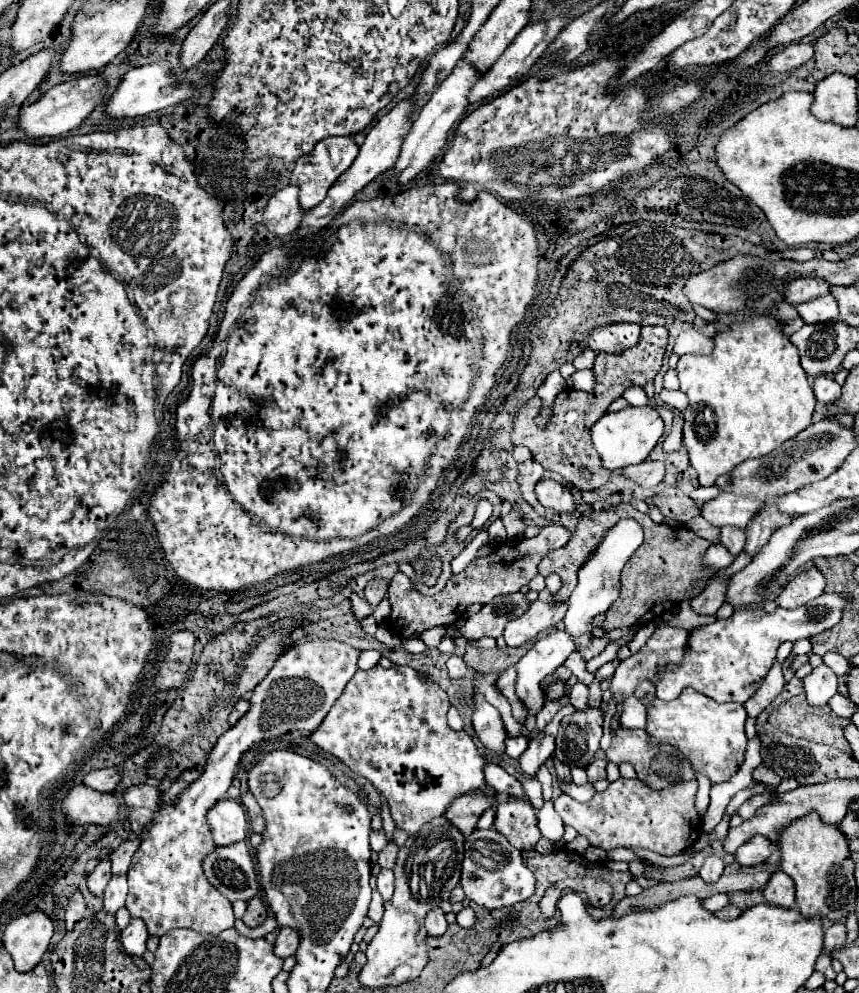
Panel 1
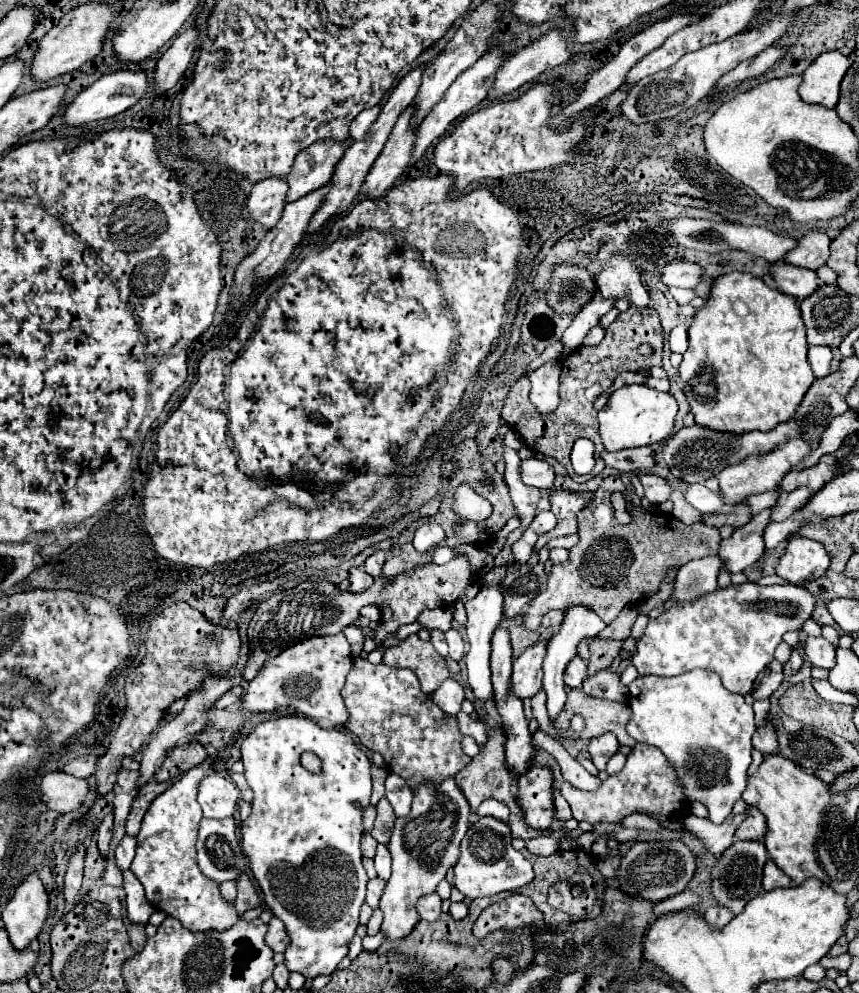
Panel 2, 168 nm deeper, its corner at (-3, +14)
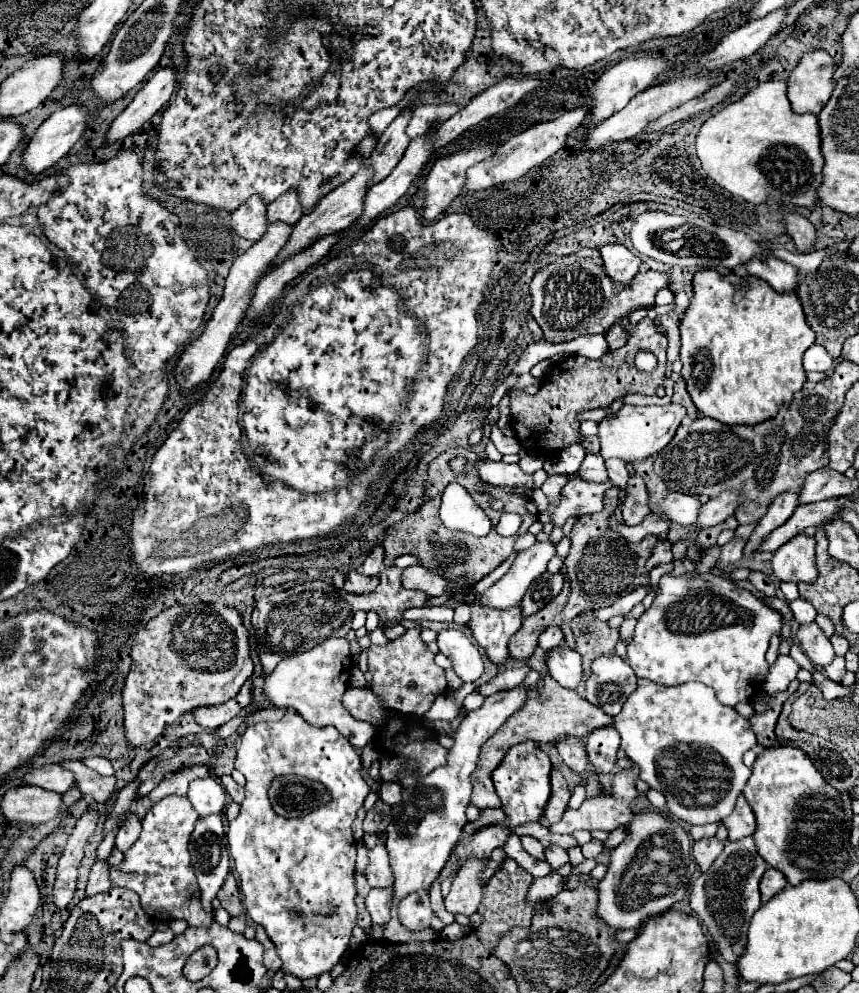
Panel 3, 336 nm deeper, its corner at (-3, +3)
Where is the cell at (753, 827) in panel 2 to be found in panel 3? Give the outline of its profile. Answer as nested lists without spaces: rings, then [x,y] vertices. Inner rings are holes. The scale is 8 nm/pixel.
[[[738,796],[734,812],[722,820],[722,824],[728,828],[728,840],[740,840],[744,836],[752,836],[756,830],[756,820],[752,808],[746,804],[744,796]]]

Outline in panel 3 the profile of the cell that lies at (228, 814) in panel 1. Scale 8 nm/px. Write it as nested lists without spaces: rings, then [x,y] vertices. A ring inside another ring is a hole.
[[[212,776],[192,780],[188,788],[188,800],[200,816],[222,814],[226,808],[226,792],[222,784]]]

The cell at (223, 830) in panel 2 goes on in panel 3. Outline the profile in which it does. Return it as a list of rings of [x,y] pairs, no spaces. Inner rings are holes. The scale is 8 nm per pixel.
[[[214,814],[214,816],[198,818],[194,832],[190,836],[188,848],[190,848],[190,856],[192,856],[192,868],[196,872],[198,886],[200,886],[200,892],[202,892],[202,906],[206,912],[211,912],[213,911],[211,902],[216,898],[220,886],[224,884],[224,880],[230,872],[230,852],[228,852],[228,844],[226,844],[222,816]]]

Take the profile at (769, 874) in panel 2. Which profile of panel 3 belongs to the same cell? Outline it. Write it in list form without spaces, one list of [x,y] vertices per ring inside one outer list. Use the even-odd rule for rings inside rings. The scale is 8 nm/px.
[[[766,868],[762,882],[760,882],[760,894],[762,894],[762,904],[766,904],[772,896],[776,896],[782,888],[786,888],[788,882],[782,876],[782,872],[778,872],[776,868]]]

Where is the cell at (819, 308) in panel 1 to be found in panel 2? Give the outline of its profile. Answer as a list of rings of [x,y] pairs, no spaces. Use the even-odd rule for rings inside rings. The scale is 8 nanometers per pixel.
[[[774,263],[772,277],[782,293],[786,293],[798,301],[810,297],[810,293],[814,293],[820,287],[816,271],[792,267],[786,263]]]

